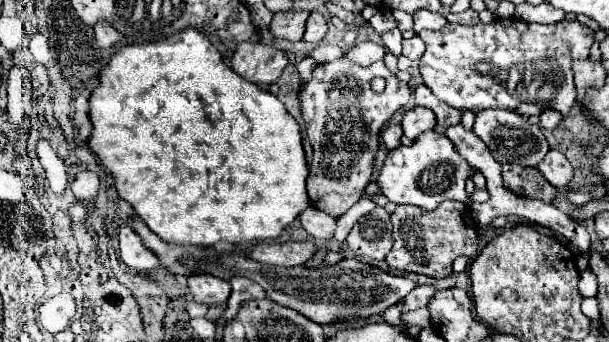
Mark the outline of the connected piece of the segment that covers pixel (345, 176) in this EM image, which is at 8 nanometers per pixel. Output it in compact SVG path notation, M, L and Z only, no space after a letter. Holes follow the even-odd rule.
M342 57L316 65L310 79L300 83L298 101L306 123L306 135L314 149L308 175L310 203L332 217L340 217L362 197L380 145L380 129L398 109L408 105L410 87L406 81L400 81L390 73L384 61L360 67ZM374 77L382 77L386 81L386 89L382 93L374 93L370 89L370 81Z

